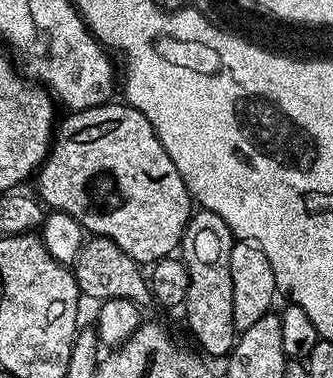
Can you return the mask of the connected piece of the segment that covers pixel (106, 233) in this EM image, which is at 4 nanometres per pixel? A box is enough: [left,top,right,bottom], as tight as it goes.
[37,104,193,261]

